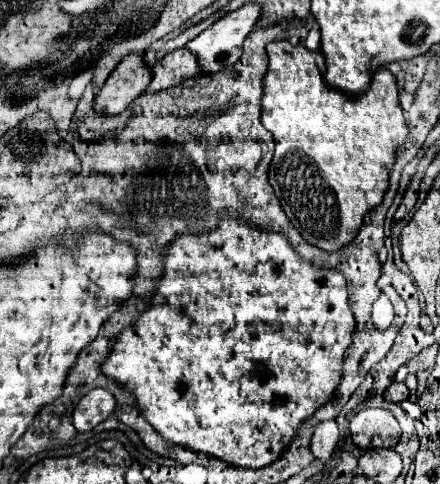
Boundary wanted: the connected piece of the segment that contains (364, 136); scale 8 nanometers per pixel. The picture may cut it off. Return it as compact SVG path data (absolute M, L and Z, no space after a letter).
M289 40L271 42L267 46L269 70L265 74L265 94L261 98L261 122L275 138L275 156L269 168L269 184L287 214L289 222L301 232L301 236L325 250L337 252L351 240L365 224L365 214L381 206L389 190L389 170L397 158L397 148L405 144L409 128L399 104L399 88L395 76L387 68L379 68L373 74L369 92L361 96L343 94L333 90L321 74L323 54L311 52L303 44L291 44Z

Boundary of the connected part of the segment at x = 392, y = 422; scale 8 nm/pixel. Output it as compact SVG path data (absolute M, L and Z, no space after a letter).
M363 408L349 424L351 438L361 450L393 448L399 442L401 428L395 416L385 408Z

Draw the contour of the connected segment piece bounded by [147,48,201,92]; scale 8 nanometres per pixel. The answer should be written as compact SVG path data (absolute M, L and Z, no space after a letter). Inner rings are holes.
M177 48L169 52L161 62L155 62L153 66L153 80L147 86L147 92L157 92L163 88L171 88L181 84L183 80L199 76L199 64L197 56L193 56L185 48Z

